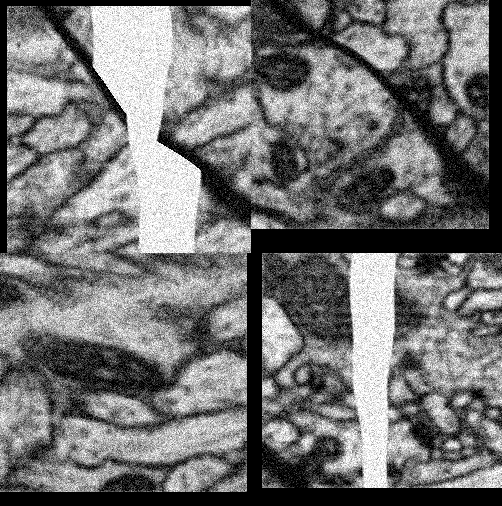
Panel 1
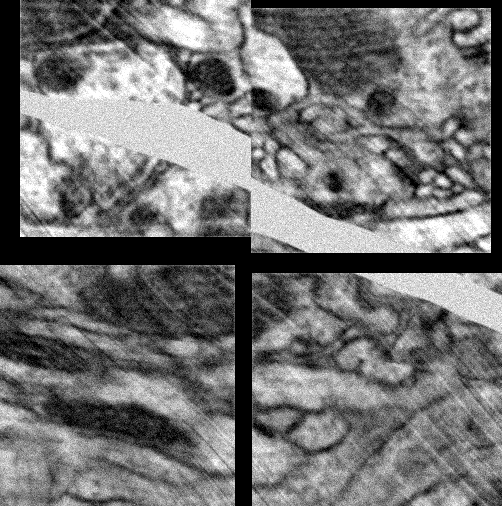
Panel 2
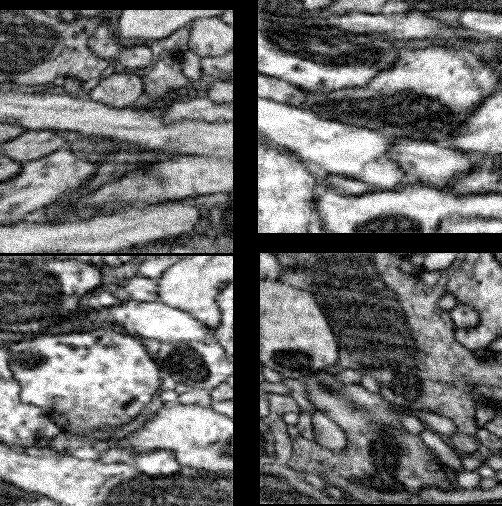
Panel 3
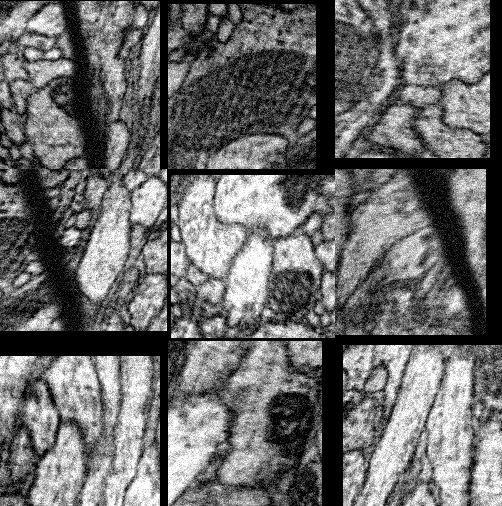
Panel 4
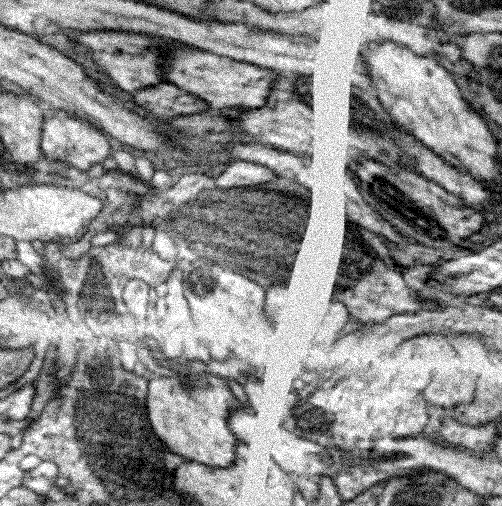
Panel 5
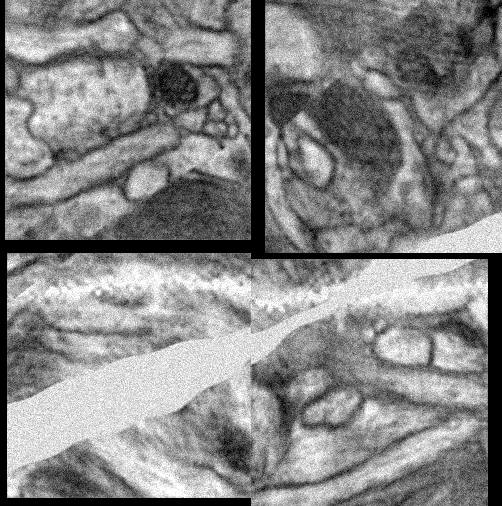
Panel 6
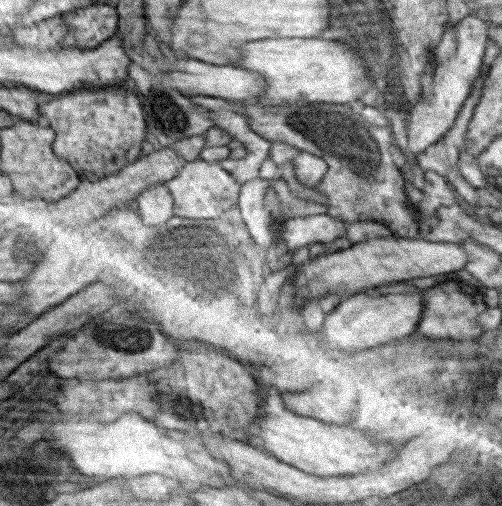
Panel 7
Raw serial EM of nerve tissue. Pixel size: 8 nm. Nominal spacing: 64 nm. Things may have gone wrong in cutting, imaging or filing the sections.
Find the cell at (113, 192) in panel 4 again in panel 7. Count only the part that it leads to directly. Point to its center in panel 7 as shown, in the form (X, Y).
(389, 262)

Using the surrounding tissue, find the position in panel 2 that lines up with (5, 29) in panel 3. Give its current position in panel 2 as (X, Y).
(195, 291)

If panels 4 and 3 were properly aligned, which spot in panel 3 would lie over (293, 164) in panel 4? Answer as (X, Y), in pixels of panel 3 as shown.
(318, 373)

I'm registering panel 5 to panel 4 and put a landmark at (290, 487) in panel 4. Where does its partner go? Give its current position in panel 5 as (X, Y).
(466, 12)

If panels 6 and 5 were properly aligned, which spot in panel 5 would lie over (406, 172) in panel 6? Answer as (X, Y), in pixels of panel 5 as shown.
(74, 286)

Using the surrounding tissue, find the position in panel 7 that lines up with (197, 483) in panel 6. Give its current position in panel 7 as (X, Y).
(117, 426)

